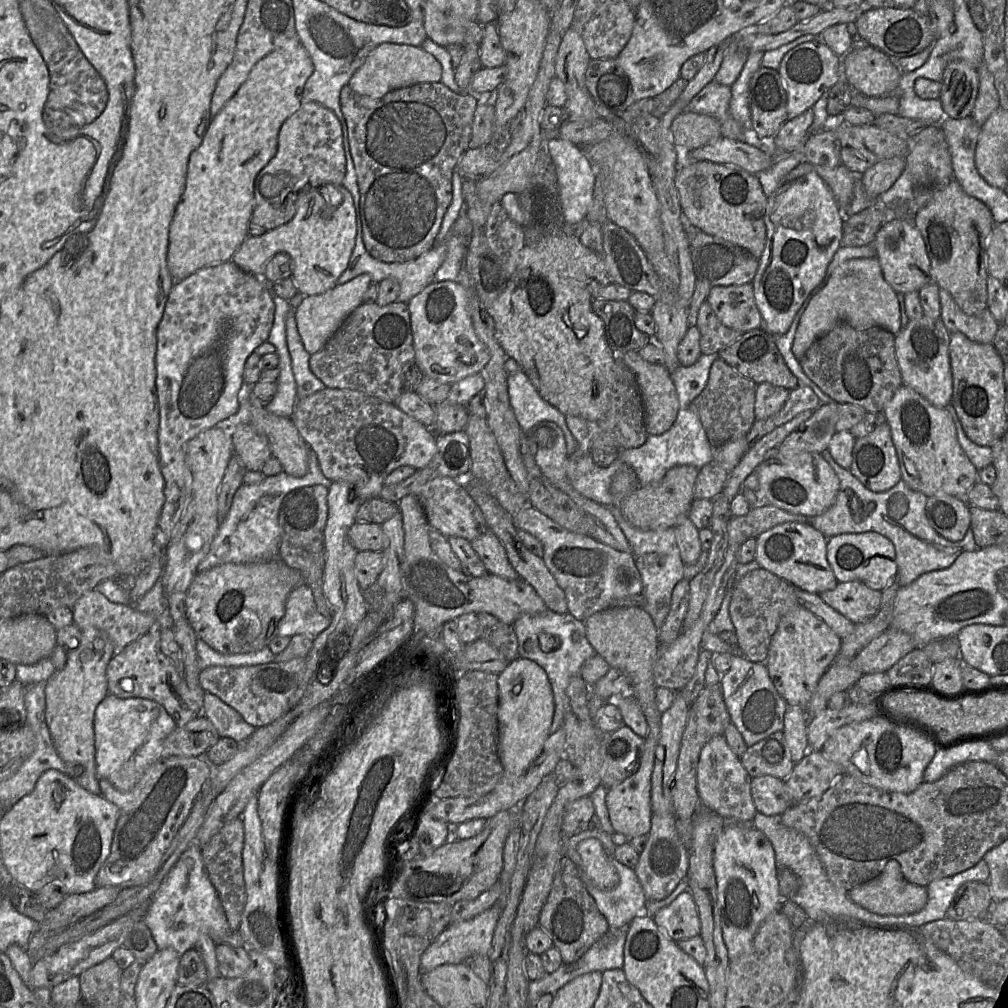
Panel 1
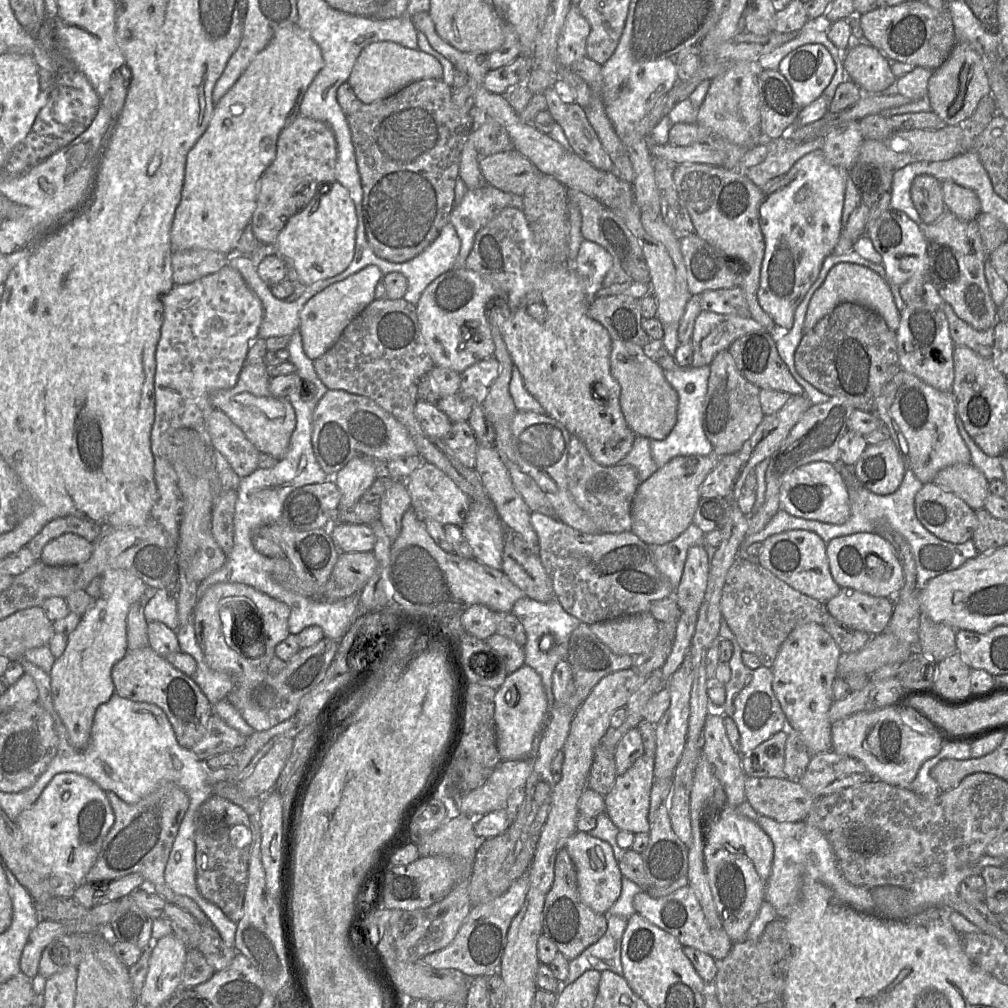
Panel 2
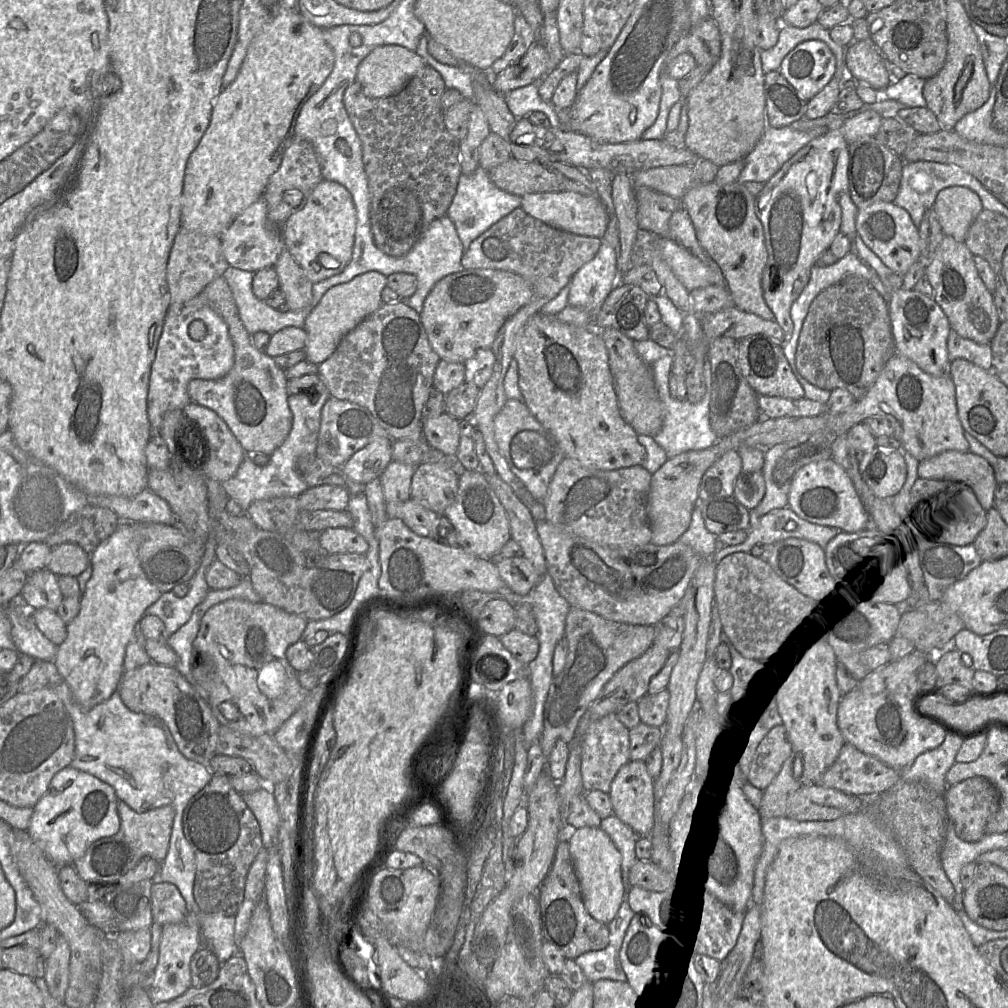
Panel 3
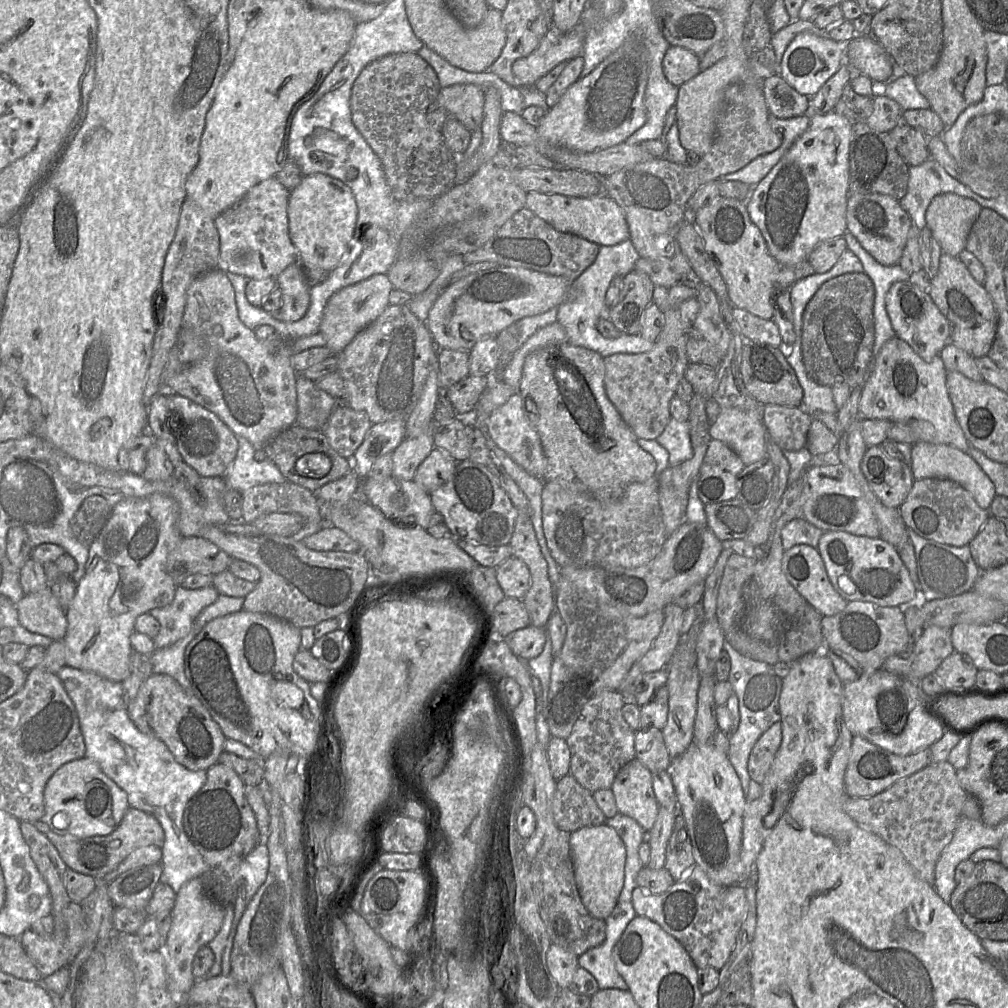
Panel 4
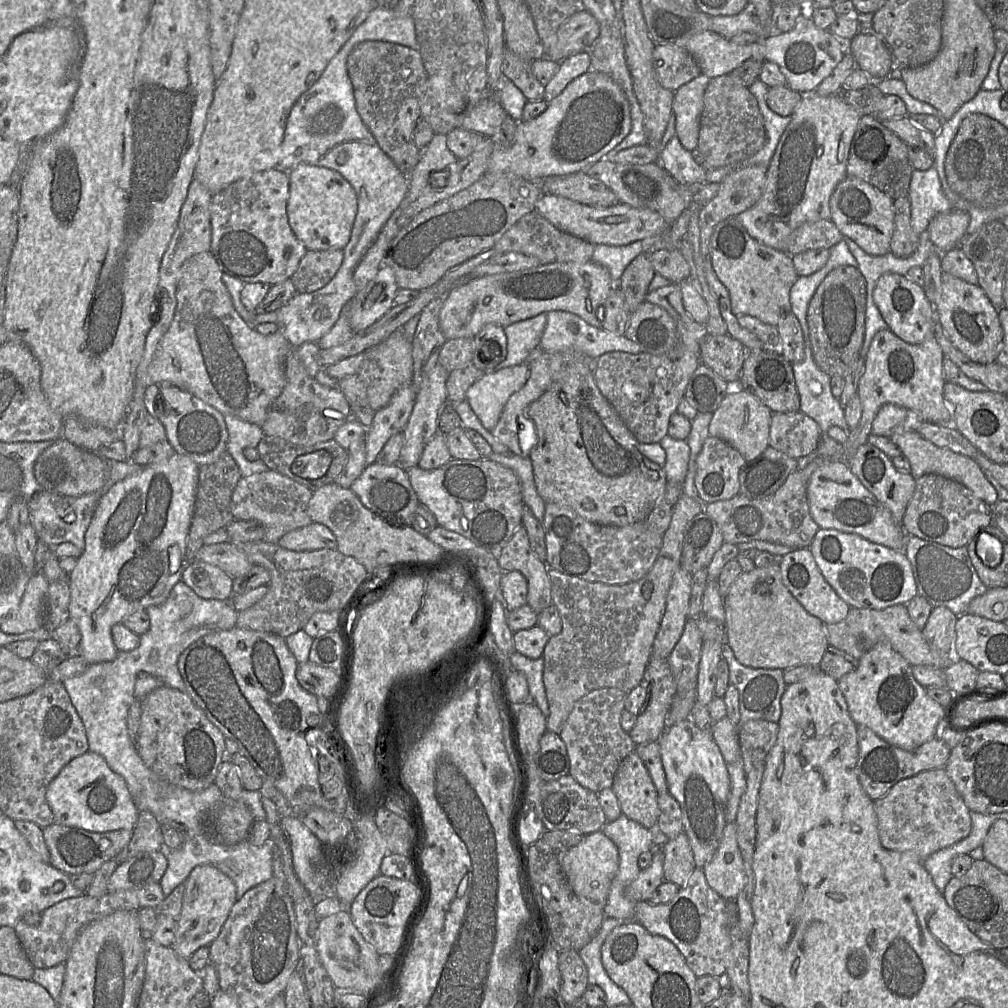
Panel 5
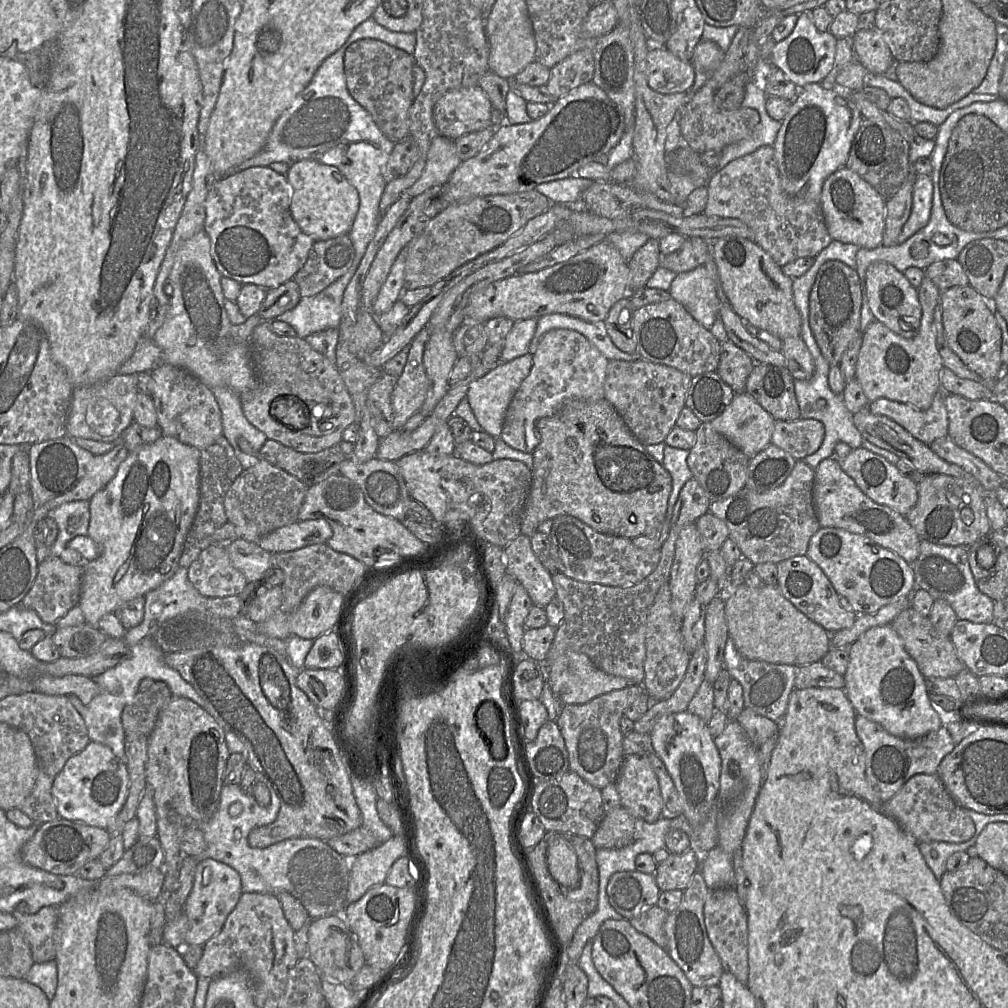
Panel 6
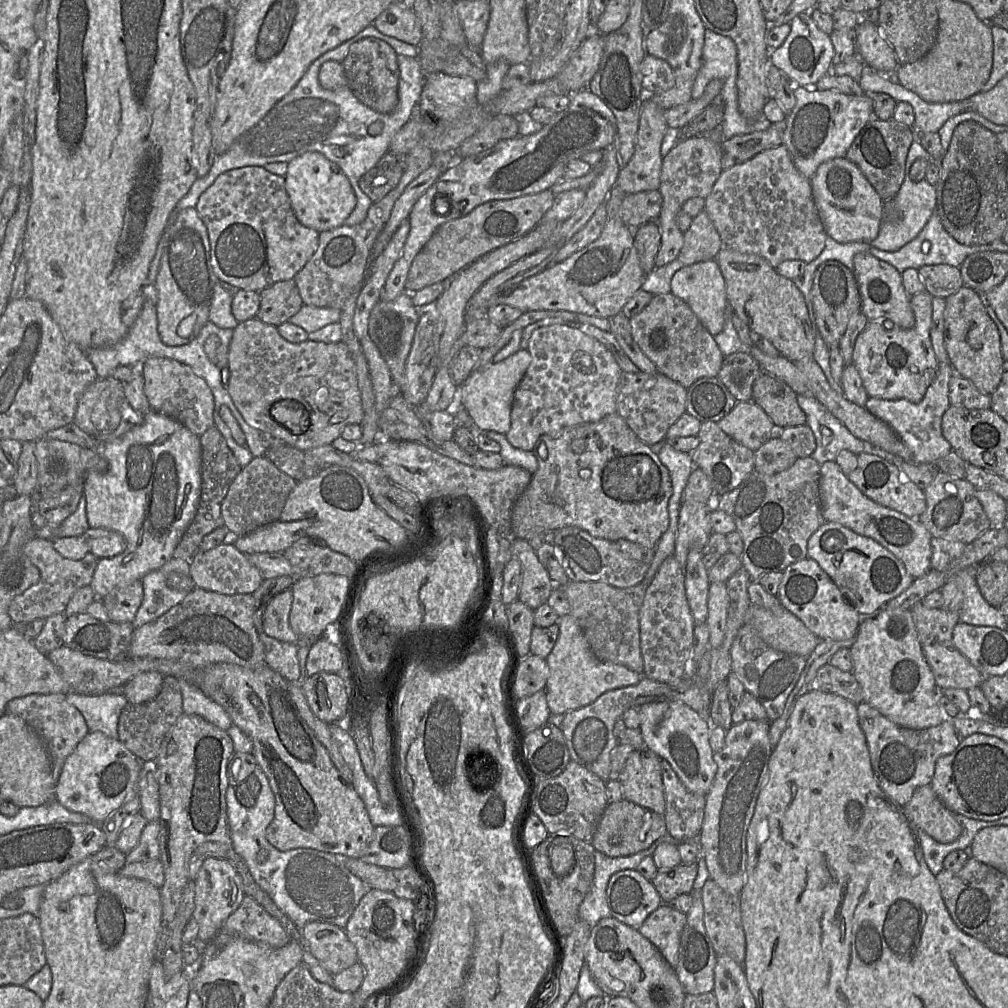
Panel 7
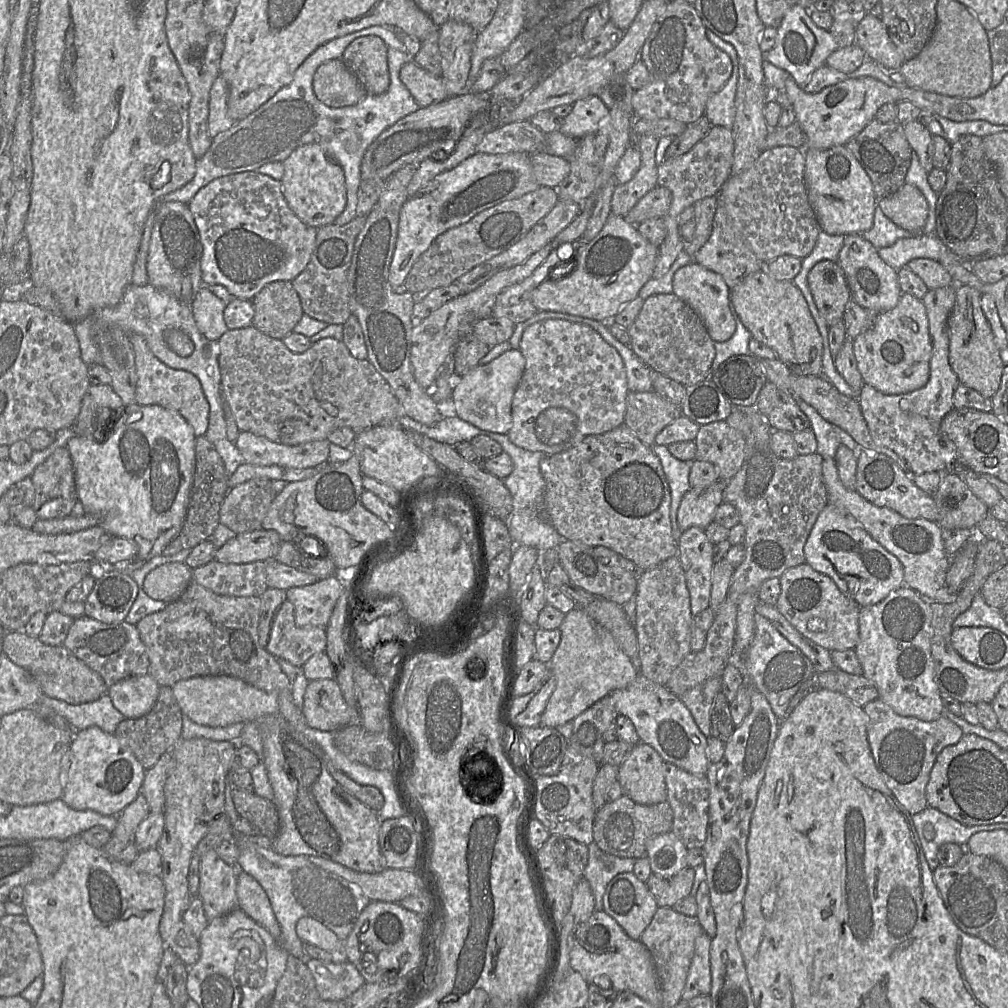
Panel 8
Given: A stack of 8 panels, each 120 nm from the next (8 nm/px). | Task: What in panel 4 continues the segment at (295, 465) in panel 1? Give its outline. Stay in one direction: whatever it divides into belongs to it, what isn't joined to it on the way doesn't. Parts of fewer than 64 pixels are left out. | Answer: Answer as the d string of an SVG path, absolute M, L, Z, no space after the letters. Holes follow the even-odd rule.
M222 268L210 270L191 282L186 292L182 328L201 335L207 344L207 353L169 380L167 387L172 393L182 395L216 414L236 436L246 438L255 450L263 449L277 434L296 422L297 372L290 361L290 340L282 339L276 331L271 338L259 340L254 331L241 322L234 288Z

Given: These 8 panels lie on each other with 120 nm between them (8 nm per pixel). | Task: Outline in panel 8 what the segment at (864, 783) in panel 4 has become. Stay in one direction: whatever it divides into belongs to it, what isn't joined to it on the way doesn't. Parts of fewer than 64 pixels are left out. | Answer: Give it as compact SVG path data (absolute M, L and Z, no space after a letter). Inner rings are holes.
M880 699L867 703L863 710L867 715L869 746L886 786L911 816L926 809L926 786L932 767L946 746L962 738L961 728L942 716L930 722L900 716Z

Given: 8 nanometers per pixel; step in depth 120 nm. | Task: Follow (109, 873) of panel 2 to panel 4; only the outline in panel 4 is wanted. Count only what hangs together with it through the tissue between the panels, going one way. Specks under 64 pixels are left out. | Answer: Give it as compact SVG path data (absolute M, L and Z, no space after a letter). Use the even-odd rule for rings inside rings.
M131 807L127 809L119 826L106 836L65 838L52 832L41 821L33 824L54 845L67 868L93 878L110 873L135 849L150 845L162 848L164 842L164 830L159 821L151 814Z

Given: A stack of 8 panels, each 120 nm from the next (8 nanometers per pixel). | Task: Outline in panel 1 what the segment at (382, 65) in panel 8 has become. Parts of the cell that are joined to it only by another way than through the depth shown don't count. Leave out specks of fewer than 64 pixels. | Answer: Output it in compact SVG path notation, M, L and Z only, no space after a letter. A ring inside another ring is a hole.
M439 82L418 83L391 90L383 96L367 97L353 91L348 85L340 91L340 106L348 128L350 152L354 163L360 193L360 216L362 240L367 252L376 260L385 263L405 263L412 261L436 245L436 237L443 217L452 201L452 175L464 152L469 148L474 113L480 95L472 91L455 93Z

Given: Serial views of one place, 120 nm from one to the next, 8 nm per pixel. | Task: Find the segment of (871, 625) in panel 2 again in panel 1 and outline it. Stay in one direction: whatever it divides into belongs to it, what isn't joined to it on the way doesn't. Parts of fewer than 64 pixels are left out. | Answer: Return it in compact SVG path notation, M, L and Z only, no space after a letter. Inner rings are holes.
M861 581L838 582L833 590L821 593L820 598L856 624L876 614L881 604L882 591L873 590Z

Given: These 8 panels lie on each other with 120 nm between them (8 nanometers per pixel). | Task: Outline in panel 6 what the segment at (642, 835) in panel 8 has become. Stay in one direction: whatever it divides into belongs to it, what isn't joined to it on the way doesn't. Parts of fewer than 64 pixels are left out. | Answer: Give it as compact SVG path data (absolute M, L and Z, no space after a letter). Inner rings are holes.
M623 806L605 813L591 838L593 844L597 849L621 849L632 844L636 819Z

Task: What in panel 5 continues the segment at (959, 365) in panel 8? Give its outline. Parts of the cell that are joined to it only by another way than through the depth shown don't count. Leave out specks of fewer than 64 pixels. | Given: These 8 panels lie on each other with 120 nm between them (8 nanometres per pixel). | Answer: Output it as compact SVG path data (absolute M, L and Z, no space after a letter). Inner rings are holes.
M942 273L941 293L936 303L936 322L942 325L947 339L973 362L996 362L1003 345L1003 329L998 312L978 284L970 284L951 274Z

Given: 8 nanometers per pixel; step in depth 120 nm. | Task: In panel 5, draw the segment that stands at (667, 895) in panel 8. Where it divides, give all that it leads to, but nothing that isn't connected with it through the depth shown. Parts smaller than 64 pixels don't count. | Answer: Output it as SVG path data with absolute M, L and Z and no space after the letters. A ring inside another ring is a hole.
M683 831L662 846L664 880L683 886L696 867L693 851Z

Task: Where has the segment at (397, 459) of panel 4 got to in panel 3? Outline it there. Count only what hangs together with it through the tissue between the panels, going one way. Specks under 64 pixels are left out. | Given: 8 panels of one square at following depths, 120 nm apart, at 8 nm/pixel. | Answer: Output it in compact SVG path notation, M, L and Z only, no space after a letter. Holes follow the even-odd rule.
M393 460L389 462L379 477L386 502L411 498L411 480L416 467Z

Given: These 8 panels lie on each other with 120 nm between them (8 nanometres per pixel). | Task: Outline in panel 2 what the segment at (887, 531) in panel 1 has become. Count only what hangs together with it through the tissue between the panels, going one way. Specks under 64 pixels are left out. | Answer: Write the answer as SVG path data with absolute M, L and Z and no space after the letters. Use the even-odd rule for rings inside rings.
M906 469L900 487L889 495L875 494L861 483L848 485L851 513L849 519L843 524L830 524L801 518L781 508L763 530L744 539L739 549L739 554L746 552L747 548L754 542L763 543L769 536L789 530L813 531L828 544L832 539L839 536L862 532L875 533L877 523L887 523L908 542L916 565L917 590L922 590L930 579L959 568L968 559L976 557L979 553L972 539L963 544L946 542L929 532L921 524L915 513L915 496L922 486L923 483L909 469Z

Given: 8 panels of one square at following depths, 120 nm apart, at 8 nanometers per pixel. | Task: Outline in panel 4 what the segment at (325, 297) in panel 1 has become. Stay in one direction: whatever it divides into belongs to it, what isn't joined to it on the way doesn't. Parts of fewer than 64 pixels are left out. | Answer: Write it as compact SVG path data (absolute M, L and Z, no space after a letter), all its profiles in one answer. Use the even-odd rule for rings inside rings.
M377 274L334 293L327 302L319 328L319 333L326 340L325 347L334 354L341 352L359 332L374 322L390 305L389 295L393 289L386 274Z

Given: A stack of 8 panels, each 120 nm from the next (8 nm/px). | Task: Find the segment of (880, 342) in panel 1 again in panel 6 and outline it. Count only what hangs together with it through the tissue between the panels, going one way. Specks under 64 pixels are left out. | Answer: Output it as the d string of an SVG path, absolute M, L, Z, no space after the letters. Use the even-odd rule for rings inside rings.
M841 261L824 263L809 297L809 325L816 343L830 365L840 365L850 343L861 335L862 289L857 270Z

